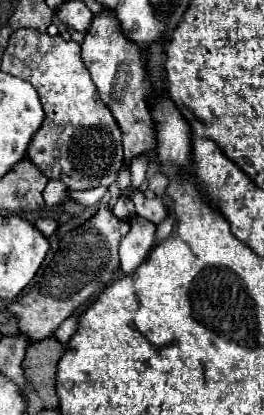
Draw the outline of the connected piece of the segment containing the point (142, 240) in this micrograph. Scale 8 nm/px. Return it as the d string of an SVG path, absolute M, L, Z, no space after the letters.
M138 215L130 219L130 231L120 241L120 263L124 273L134 271L144 261L144 257L154 245L156 227L158 227L156 223Z

